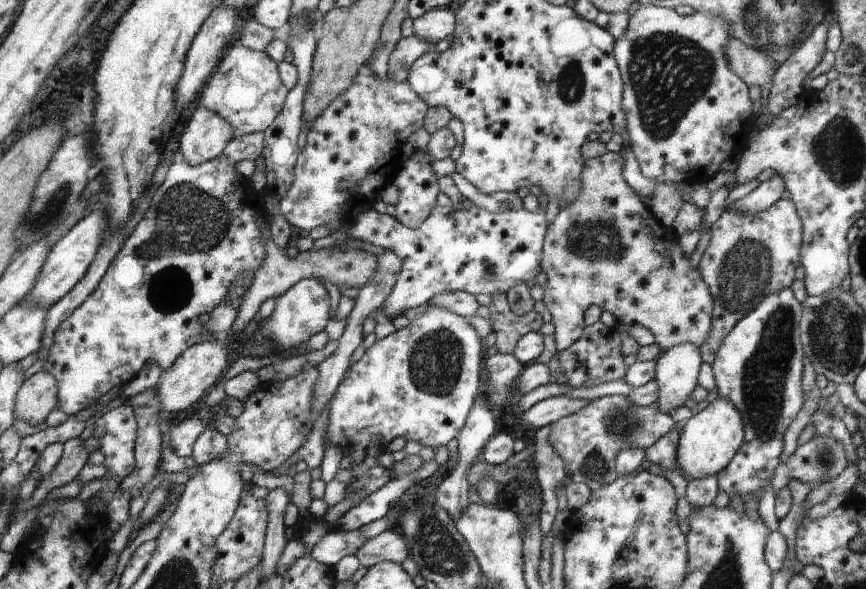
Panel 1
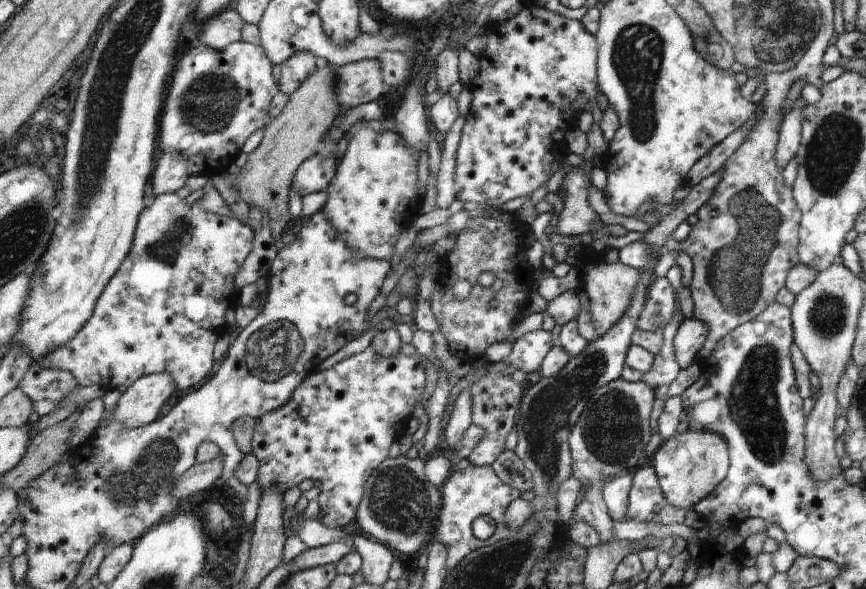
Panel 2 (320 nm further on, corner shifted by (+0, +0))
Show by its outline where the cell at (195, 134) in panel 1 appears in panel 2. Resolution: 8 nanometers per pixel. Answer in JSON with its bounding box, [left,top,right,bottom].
[151,153,189,196]

